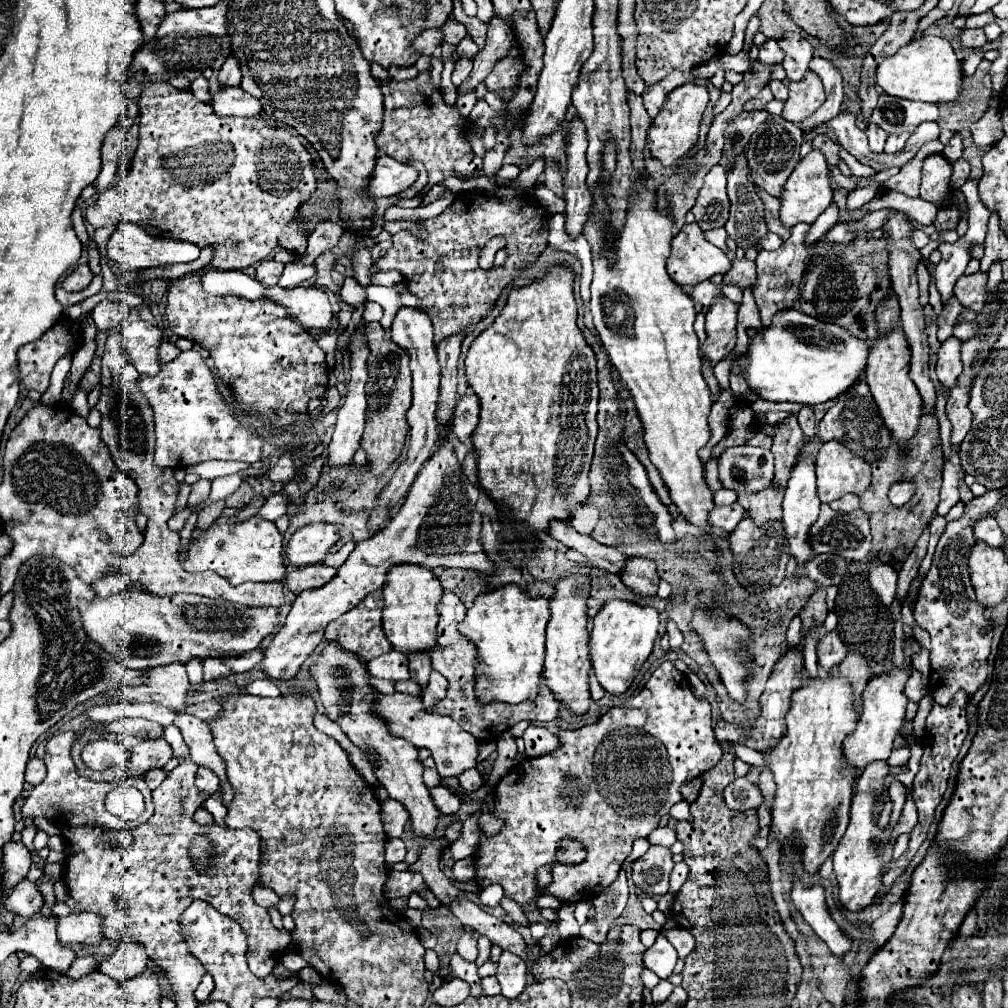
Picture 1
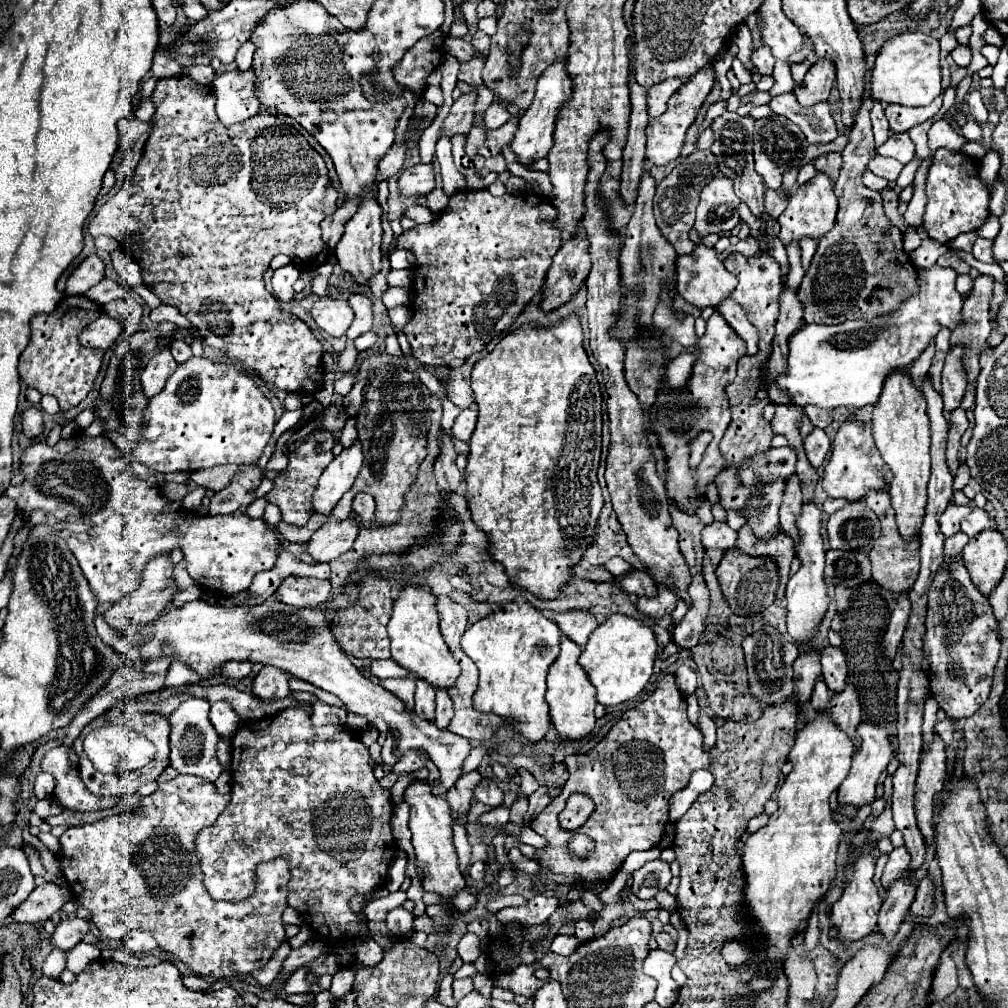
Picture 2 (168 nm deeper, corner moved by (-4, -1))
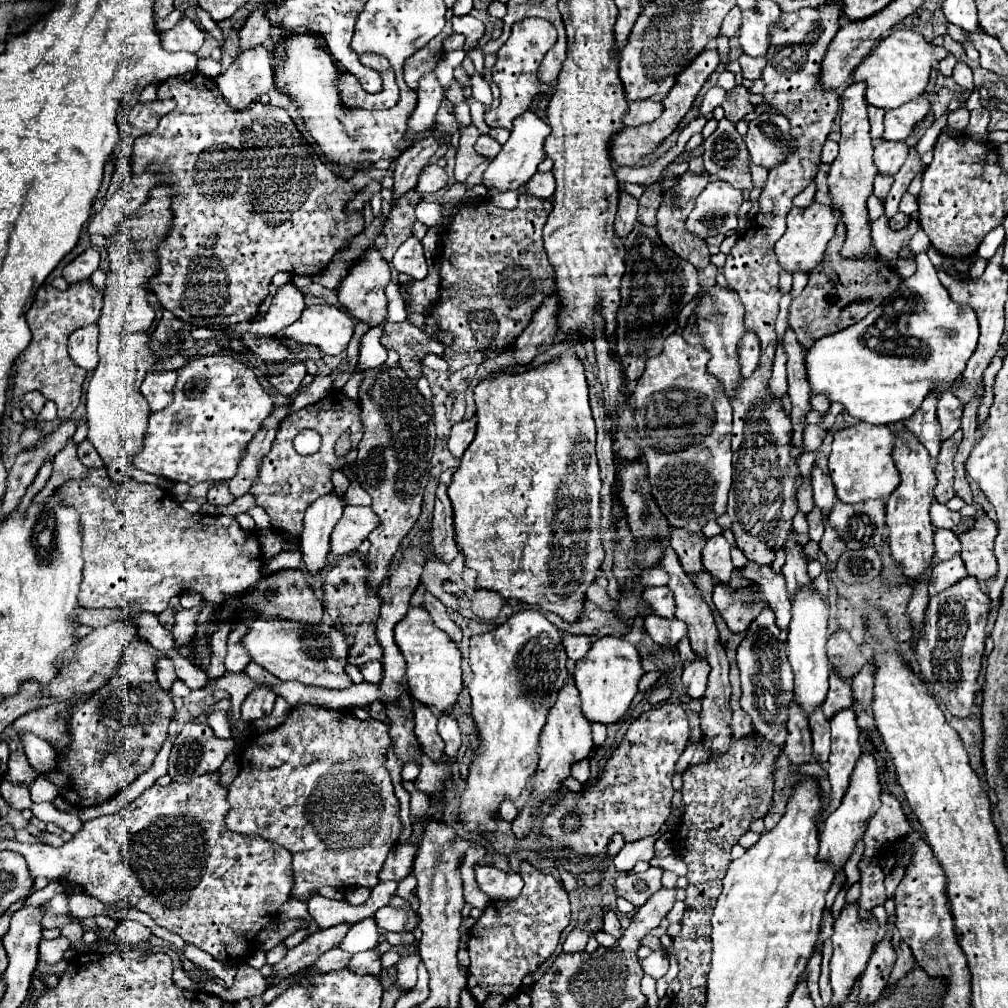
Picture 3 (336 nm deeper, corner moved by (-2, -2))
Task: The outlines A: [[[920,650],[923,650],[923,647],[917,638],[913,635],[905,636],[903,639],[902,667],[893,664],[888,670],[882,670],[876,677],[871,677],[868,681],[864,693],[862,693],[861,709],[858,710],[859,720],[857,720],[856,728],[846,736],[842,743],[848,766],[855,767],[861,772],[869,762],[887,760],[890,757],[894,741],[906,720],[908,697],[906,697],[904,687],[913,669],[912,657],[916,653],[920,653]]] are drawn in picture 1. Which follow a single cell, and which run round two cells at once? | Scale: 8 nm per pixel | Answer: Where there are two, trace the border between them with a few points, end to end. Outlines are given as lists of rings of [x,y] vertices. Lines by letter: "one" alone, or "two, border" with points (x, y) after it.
A: one

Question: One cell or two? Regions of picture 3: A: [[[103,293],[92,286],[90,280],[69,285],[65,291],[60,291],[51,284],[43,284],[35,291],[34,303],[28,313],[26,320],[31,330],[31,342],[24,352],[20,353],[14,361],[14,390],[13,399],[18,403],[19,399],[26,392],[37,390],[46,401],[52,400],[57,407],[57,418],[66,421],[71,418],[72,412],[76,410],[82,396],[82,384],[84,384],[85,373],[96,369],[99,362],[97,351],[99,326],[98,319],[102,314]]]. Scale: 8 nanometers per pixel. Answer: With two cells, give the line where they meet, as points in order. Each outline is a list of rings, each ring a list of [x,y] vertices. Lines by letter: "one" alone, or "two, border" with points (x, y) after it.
A: two, border (96, 323), (89, 323), (78, 327), (68, 337), (66, 344), (69, 356), (86, 371)

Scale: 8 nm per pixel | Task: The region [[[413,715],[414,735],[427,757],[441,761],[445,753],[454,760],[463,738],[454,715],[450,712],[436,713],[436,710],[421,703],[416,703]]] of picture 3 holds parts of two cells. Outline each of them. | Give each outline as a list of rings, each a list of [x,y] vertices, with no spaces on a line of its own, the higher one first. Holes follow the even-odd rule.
[[[416,703],[413,710],[415,728],[414,735],[427,757],[441,761],[445,744],[438,733],[438,717],[436,710],[429,706]]]
[[[450,712],[436,713],[436,715],[438,717],[438,733],[445,744],[443,753],[448,754],[450,759],[454,760],[463,738],[458,728],[457,719]]]

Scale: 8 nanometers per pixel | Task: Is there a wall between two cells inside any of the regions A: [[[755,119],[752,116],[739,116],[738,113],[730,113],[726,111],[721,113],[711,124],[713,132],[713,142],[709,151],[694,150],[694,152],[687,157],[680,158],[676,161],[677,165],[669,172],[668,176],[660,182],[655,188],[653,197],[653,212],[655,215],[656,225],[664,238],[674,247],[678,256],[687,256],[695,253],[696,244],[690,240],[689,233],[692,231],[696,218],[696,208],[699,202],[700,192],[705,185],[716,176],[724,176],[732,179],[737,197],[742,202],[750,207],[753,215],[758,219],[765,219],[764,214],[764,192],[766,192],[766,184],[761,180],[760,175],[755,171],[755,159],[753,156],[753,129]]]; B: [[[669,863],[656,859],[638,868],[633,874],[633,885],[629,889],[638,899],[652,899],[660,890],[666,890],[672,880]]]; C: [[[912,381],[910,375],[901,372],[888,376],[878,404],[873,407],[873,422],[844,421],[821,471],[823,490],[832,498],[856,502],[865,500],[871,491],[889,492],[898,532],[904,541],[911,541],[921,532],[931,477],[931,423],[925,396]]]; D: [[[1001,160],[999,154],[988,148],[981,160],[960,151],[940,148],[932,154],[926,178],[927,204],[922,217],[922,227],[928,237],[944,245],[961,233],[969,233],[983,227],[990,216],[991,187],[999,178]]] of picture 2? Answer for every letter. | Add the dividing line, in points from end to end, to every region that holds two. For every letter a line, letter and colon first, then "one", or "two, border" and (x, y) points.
A: two, border (708, 151), (715, 158), (717, 170), (720, 174)
B: one
C: two, border (873, 422), (872, 436), (875, 447), (892, 473), (889, 491)
D: two, border (981, 160), (980, 179), (990, 188)

